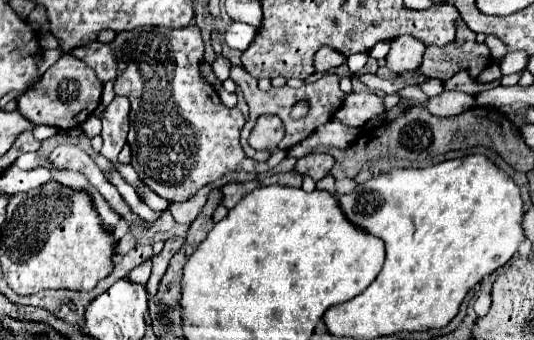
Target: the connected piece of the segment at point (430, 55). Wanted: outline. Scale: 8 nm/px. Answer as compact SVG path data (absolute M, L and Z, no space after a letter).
M461 21L461 33L457 35L457 43L449 43L441 49L427 47L419 69L425 76L445 82L457 71L466 71L472 78L477 78L491 63L492 57L487 45L477 43L475 33L467 29L467 25L463 25Z

